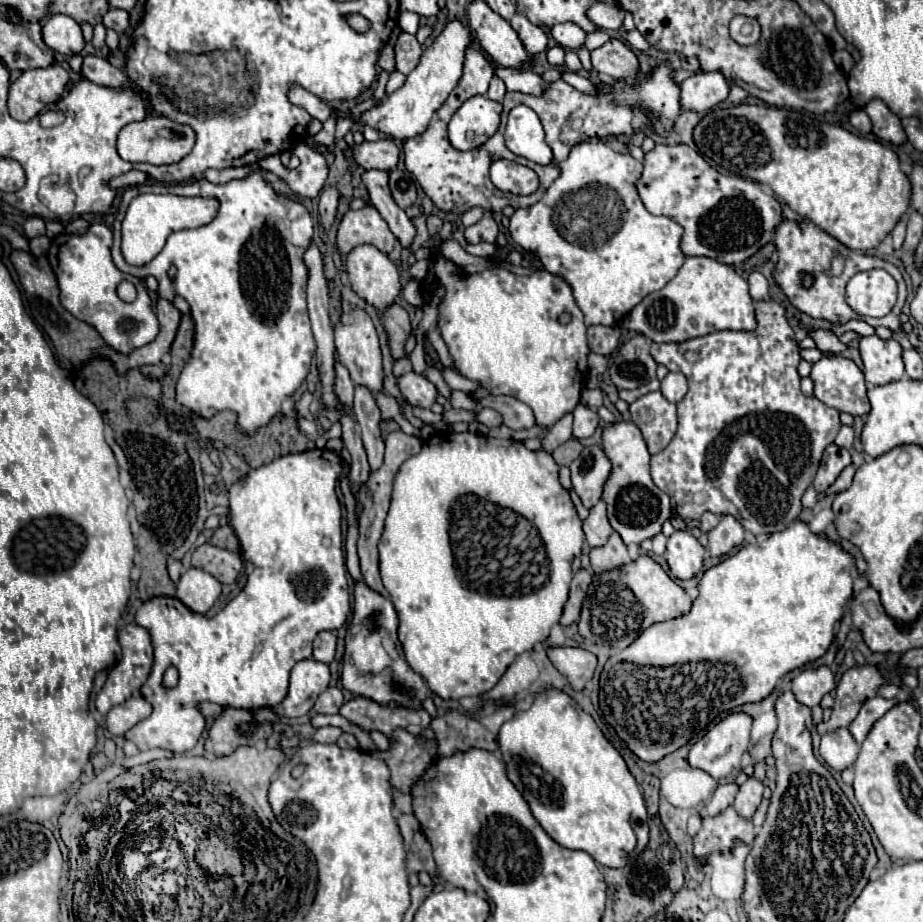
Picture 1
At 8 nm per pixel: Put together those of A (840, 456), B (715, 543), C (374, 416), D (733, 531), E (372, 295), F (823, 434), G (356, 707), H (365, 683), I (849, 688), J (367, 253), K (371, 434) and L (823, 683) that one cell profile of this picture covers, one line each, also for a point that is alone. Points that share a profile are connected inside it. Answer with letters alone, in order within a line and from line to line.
A
B D
C K
E J
F
G
H
I
L

